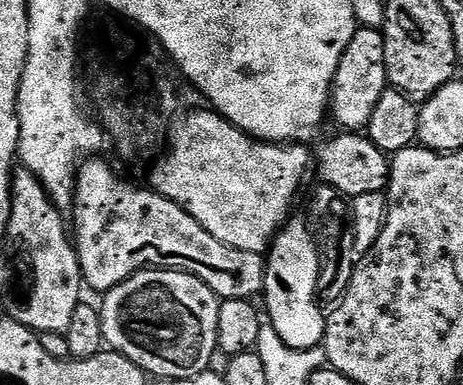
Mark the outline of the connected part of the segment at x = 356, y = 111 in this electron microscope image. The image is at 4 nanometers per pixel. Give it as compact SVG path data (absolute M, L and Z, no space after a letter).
M356 28L353 39L349 39L349 47L341 55L341 63L337 73L331 80L331 99L329 102L330 120L335 120L340 130L363 131L369 123L369 115L373 115L373 107L377 107L377 99L389 88L387 68L385 67L385 39L377 29Z

